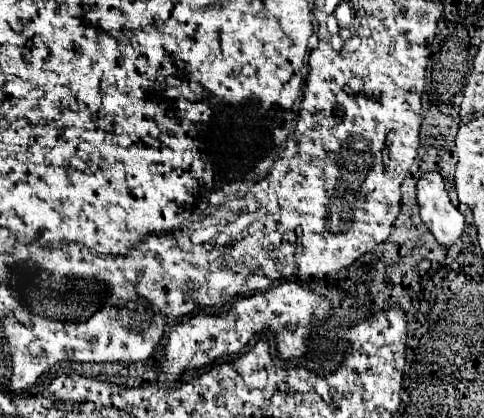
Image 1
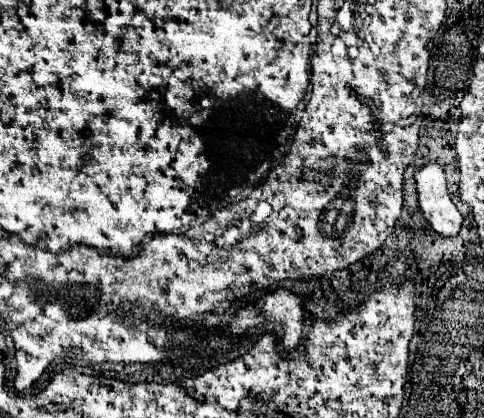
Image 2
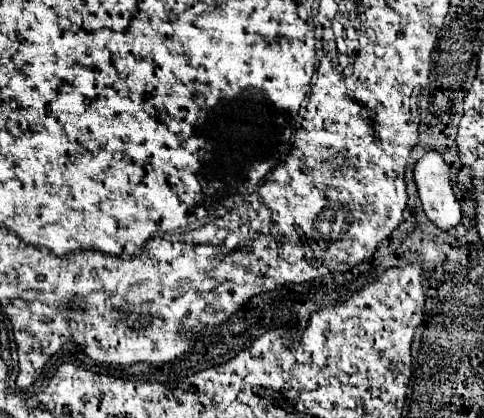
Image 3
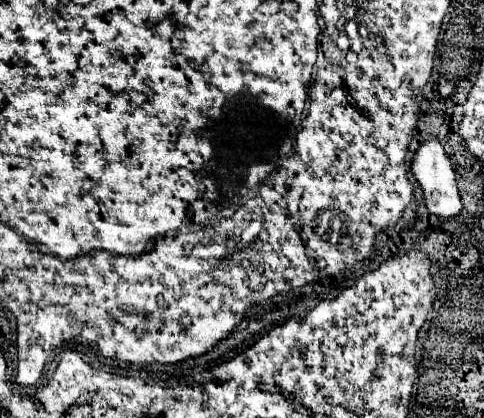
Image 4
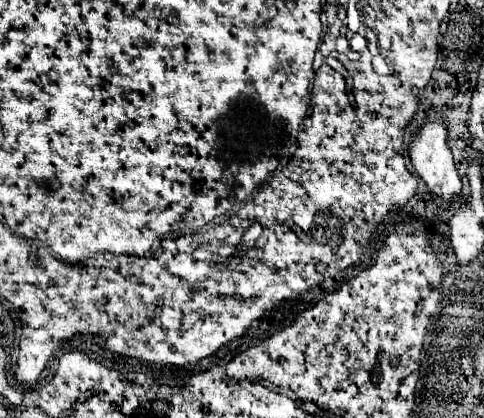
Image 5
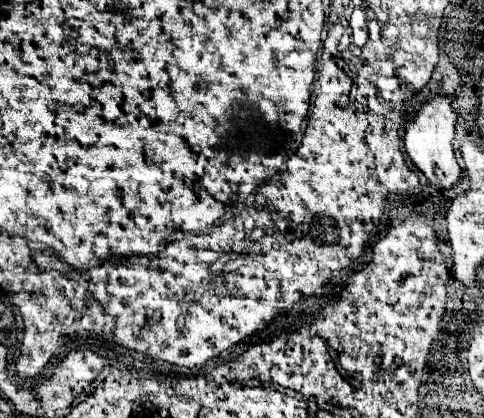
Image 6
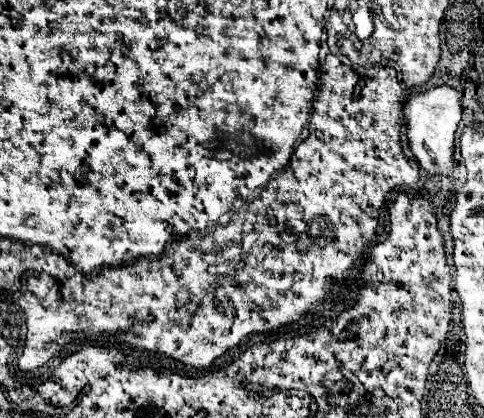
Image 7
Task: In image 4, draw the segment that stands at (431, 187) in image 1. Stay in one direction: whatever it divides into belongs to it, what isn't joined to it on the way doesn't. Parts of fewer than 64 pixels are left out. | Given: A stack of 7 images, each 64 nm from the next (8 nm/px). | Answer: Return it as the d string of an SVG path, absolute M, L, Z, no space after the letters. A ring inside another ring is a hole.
M428 138L416 150L414 160L412 160L412 172L414 172L414 178L418 180L418 184L422 186L424 204L426 204L428 212L434 214L436 218L444 220L444 222L456 220L460 210L462 210L462 202L460 202L460 196L458 196L458 186L456 186L456 174L452 170L452 162L450 162L448 154L444 152L442 144L436 138Z

